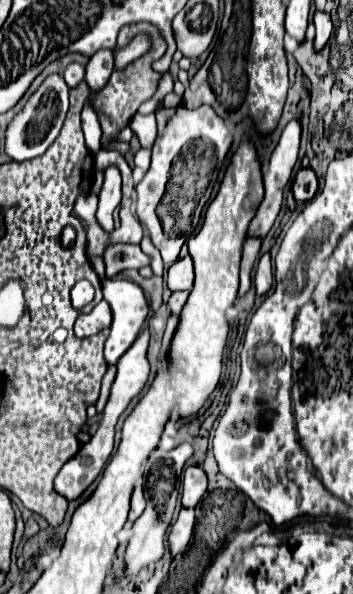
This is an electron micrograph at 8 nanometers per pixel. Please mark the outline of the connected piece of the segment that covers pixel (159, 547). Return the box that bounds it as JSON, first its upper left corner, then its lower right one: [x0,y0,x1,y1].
[124,490,178,576]

